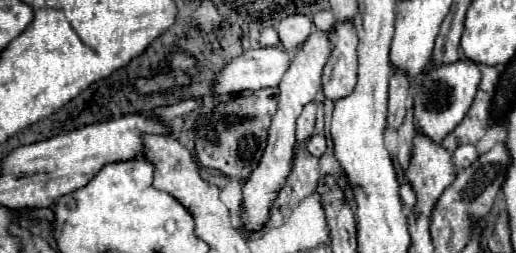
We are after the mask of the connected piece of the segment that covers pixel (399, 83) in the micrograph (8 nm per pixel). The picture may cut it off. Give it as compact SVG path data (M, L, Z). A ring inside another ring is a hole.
M395 70L391 80L389 80L389 116L387 116L387 126L399 128L405 110L407 110L407 88L409 88L409 76L401 70Z

